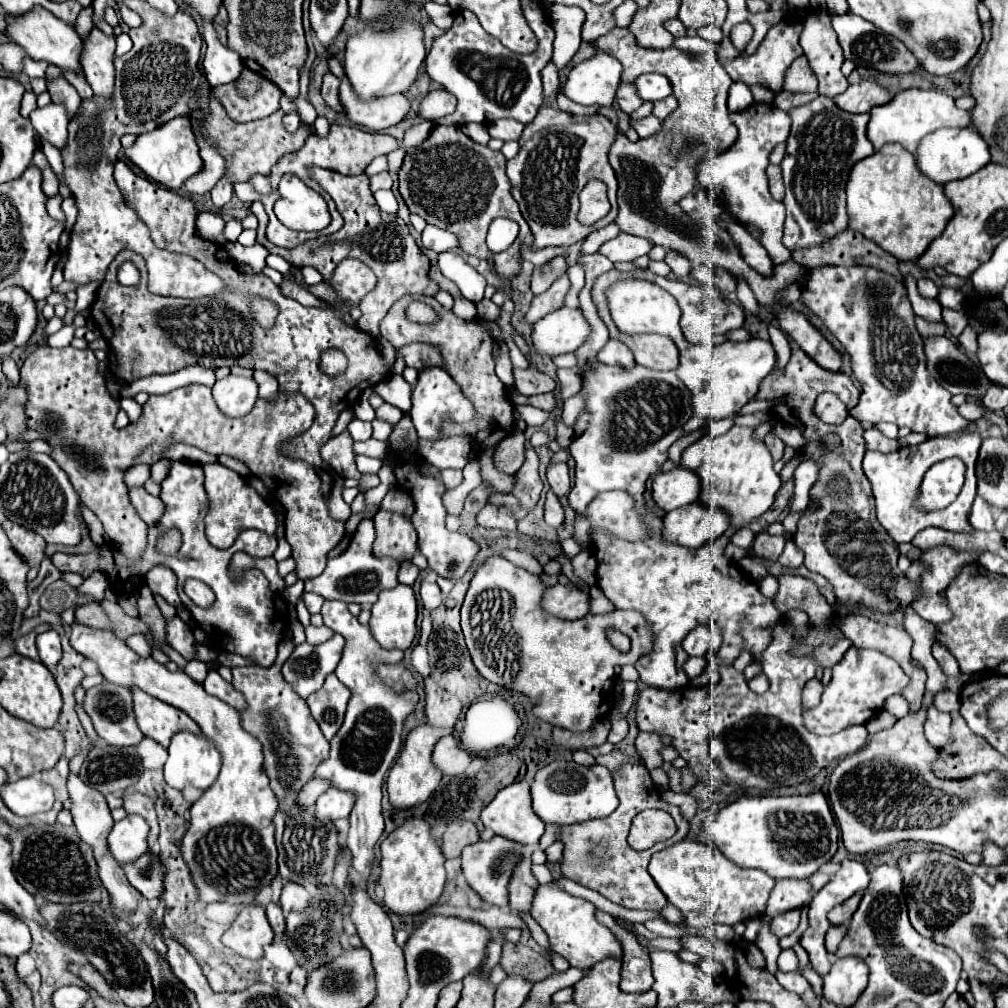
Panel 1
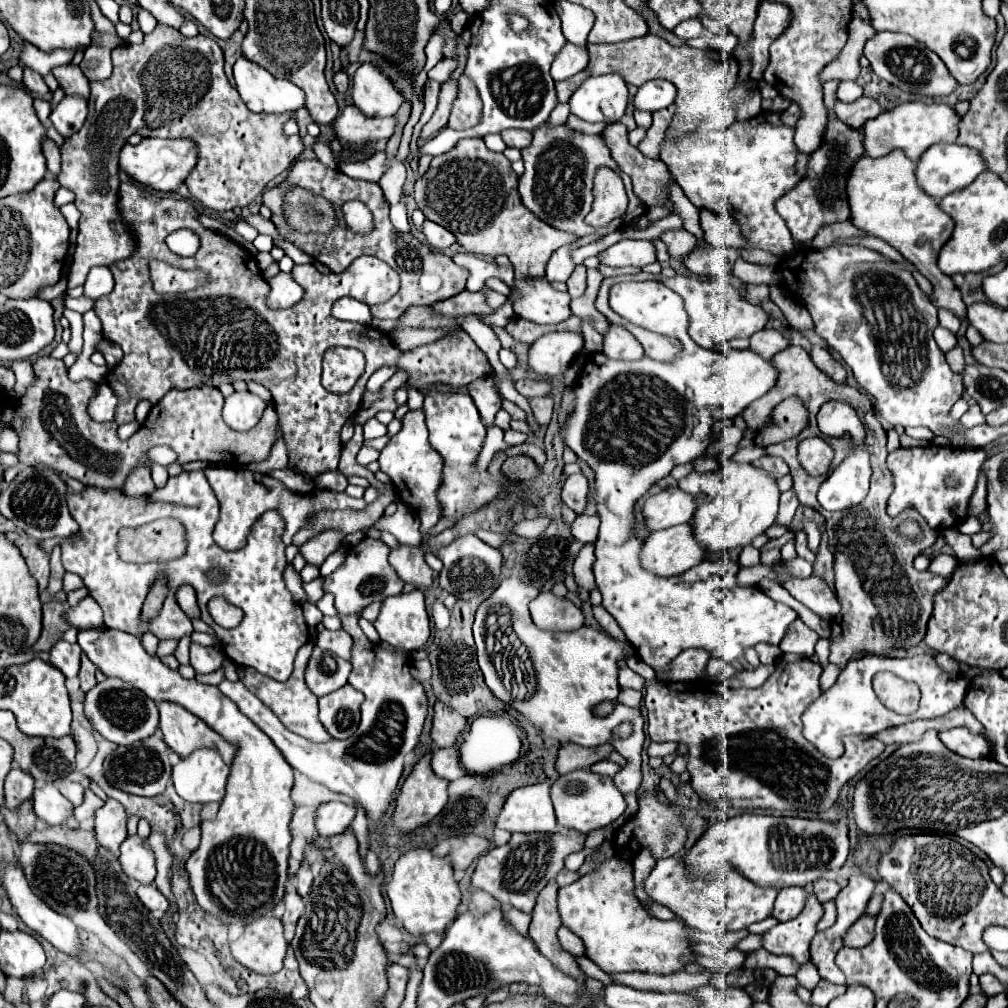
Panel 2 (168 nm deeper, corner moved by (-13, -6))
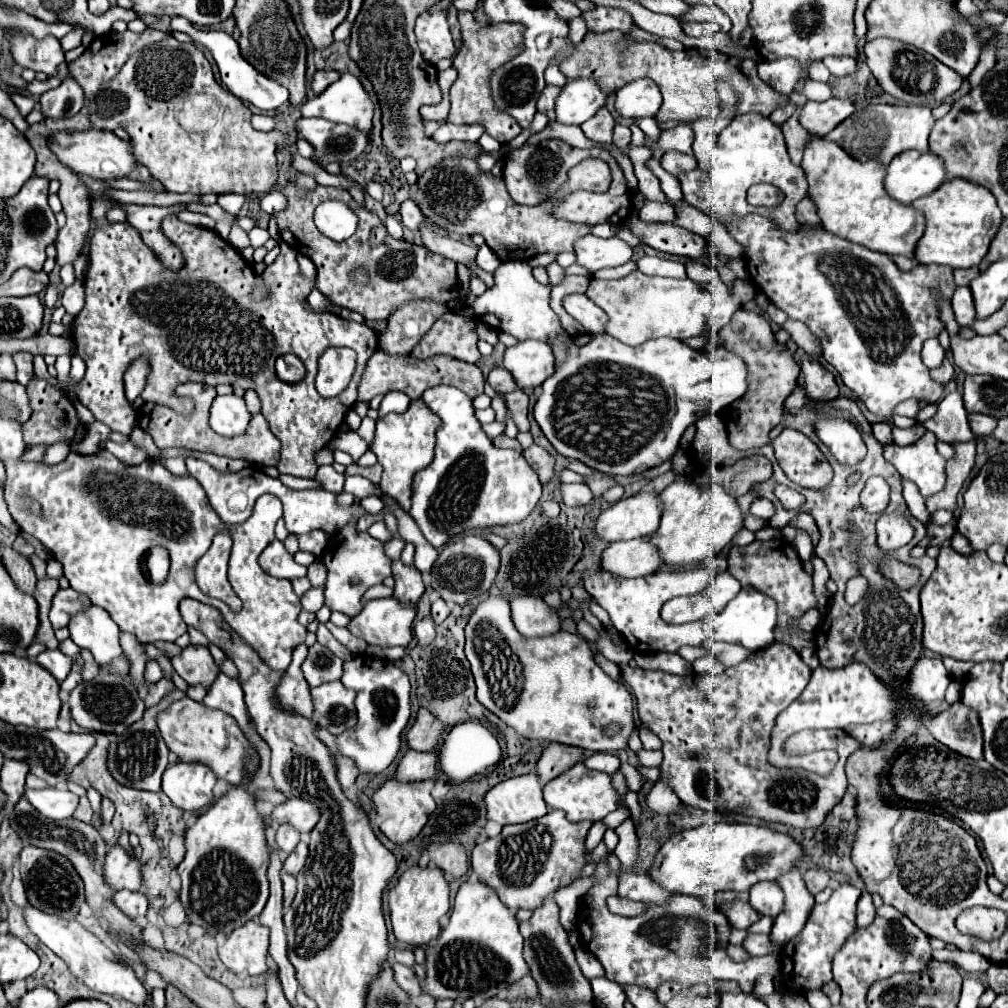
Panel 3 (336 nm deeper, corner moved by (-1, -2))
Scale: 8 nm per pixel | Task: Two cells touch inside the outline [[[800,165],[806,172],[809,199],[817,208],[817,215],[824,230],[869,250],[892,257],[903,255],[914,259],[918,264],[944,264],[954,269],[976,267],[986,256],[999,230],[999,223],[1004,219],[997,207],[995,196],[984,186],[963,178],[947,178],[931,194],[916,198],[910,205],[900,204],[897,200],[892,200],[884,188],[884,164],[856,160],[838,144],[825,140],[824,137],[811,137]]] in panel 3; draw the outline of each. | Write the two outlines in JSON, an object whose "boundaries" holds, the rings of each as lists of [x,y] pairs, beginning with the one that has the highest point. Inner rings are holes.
{"boundaries":[[[[811,137],[800,165],[806,172],[809,199],[817,208],[817,215],[824,230],[875,252],[892,257],[903,255],[914,259],[915,246],[925,229],[925,218],[912,206],[900,204],[888,196],[883,184],[886,177],[884,164],[861,162],[844,152],[835,142],[825,140],[824,137]]],[[[947,178],[940,184],[939,188],[927,196],[916,198],[910,206],[923,214],[925,218],[925,229],[923,236],[919,238],[915,246],[914,261],[918,264],[944,264],[954,269],[969,269],[976,267],[983,261],[999,230],[999,223],[1004,219],[997,207],[995,196],[984,186],[974,184],[963,178]]]]}

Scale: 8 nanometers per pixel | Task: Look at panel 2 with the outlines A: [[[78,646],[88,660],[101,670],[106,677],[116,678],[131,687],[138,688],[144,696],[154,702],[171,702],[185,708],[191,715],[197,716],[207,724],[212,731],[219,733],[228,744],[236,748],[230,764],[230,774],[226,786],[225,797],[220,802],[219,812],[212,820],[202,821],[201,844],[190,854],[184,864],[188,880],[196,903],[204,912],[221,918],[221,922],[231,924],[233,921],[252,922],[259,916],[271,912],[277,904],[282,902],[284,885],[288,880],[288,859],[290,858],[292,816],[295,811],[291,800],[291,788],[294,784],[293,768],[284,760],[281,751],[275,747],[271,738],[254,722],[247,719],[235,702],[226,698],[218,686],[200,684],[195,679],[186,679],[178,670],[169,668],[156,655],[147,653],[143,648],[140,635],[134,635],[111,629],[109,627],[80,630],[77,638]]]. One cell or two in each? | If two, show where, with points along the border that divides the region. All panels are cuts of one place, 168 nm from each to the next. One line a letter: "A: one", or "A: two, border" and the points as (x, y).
A: one

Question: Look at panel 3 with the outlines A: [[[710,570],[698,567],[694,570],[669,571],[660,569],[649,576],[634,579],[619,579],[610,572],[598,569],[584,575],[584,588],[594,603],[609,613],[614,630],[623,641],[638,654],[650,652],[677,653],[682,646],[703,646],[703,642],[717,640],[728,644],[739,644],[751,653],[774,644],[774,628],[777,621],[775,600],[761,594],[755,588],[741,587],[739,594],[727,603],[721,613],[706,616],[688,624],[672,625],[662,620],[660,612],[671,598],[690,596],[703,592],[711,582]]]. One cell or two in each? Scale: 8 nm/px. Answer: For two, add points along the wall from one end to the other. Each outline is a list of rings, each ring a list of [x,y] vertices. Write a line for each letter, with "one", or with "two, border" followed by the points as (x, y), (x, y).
A: one

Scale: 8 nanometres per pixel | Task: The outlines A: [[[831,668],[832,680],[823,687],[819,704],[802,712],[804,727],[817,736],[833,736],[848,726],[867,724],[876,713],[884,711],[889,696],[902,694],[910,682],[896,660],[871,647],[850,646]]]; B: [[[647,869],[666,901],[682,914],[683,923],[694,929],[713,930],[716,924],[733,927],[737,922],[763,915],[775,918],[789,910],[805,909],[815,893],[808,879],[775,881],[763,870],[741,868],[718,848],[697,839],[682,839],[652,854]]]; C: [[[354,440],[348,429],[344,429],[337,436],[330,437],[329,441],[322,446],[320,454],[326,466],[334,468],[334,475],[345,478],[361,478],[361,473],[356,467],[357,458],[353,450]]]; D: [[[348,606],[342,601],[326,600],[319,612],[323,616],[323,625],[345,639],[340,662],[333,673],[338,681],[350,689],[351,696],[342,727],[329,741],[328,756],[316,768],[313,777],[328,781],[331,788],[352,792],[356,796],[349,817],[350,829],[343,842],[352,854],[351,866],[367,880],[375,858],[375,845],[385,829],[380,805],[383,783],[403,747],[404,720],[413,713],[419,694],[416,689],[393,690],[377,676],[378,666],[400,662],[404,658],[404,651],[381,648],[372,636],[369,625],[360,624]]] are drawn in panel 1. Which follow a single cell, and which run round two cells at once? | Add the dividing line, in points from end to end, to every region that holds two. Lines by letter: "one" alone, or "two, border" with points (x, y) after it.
A: one
B: two, border (775, 881), (767, 897), (765, 914)
C: one
D: one

